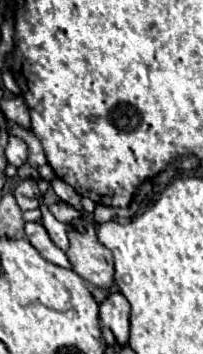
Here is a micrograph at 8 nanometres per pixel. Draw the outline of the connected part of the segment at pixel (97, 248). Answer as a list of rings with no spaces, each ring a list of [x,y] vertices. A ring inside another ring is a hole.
[[[90,224],[84,233],[76,228],[70,230],[68,238],[70,248],[66,256],[72,264],[72,270],[94,286],[108,290],[114,282],[114,260],[112,252],[98,241],[94,224]]]

